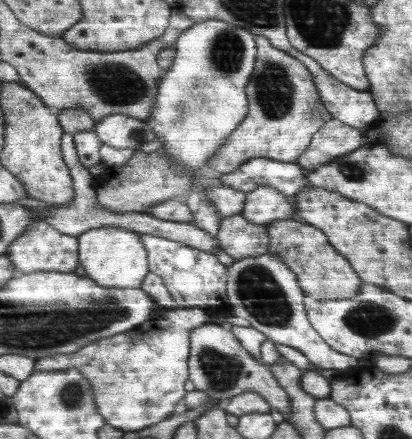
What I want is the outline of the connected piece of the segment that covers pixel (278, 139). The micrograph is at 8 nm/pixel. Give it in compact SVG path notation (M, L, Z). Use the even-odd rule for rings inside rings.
M258 36L255 39L257 66L246 87L247 99L250 100L249 111L239 127L231 133L227 143L219 147L218 153L207 163L210 176L231 173L256 157L294 162L307 149L315 131L331 120L331 114L321 103L321 96L317 93L308 67L273 47L266 37Z

